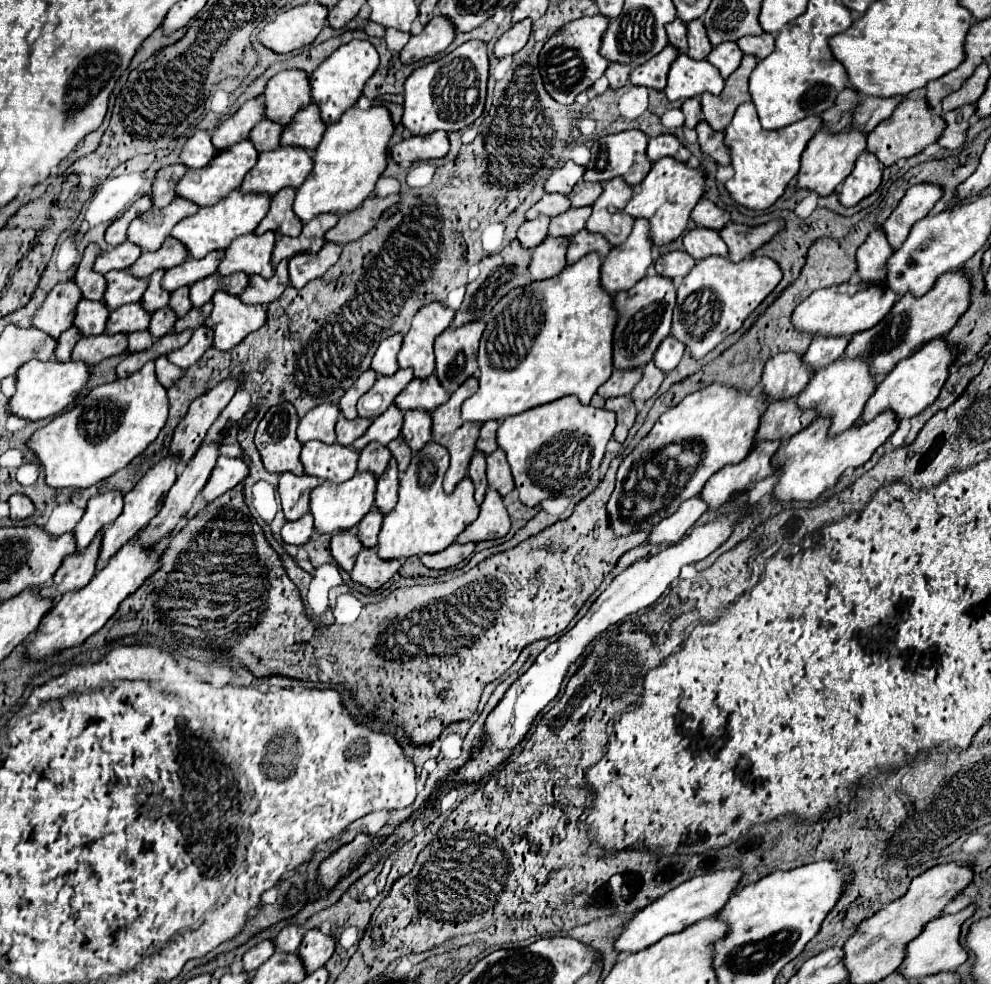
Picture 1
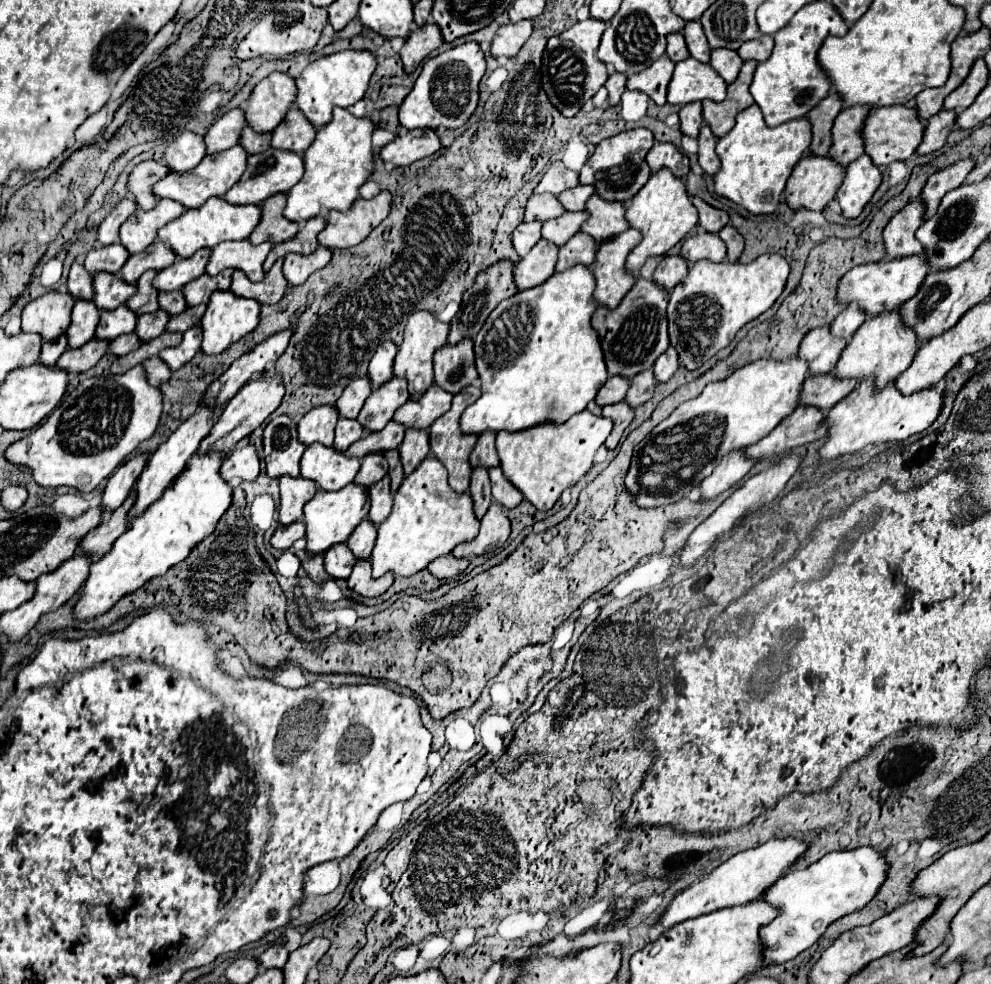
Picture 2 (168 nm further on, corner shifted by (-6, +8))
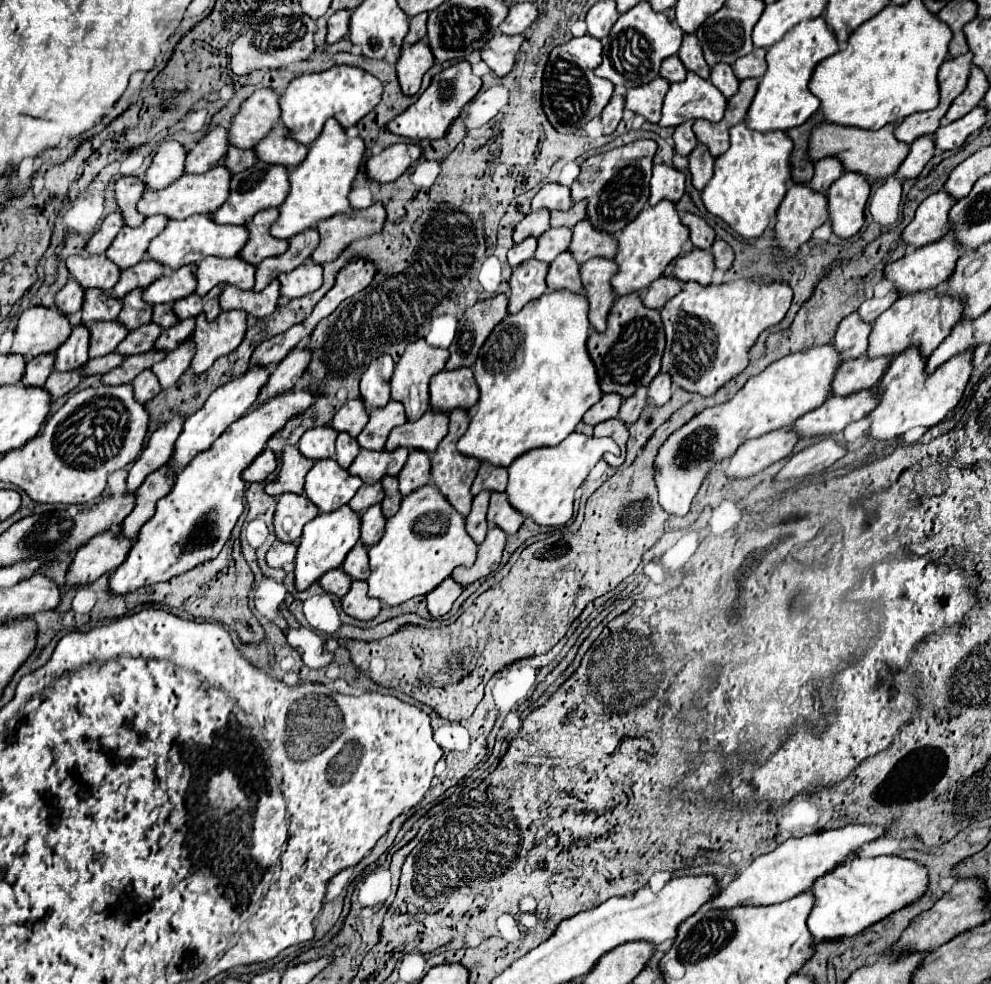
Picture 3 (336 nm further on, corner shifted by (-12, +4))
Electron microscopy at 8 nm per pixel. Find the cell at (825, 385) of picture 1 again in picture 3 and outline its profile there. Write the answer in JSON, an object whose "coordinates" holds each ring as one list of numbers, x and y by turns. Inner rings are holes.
{"coordinates":[[926,290,926,292,916,292,910,296,900,296,886,312,878,316,872,324,870,332,870,344,866,350,866,356,870,358,880,358,880,356,898,356,910,346,918,346,922,356,930,356,938,344,950,334,954,324,960,320,962,304,956,298,950,296,940,296,938,290]]}

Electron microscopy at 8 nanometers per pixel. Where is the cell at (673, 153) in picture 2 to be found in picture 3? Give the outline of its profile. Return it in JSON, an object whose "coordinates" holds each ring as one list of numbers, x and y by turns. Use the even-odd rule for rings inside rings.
{"coordinates":[[654,164,654,174,650,180,650,204,656,204,664,198,678,202,684,194,686,174,668,164]]}

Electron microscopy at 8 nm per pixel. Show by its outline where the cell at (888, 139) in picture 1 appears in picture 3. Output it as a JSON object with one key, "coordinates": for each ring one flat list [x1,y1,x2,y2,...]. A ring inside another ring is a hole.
{"coordinates":[[818,124,812,130,810,138,810,158,816,162,828,154,838,156,844,162,846,172,862,172,868,178,888,178,890,174,896,174,906,158,906,152,910,150,908,144,902,144,894,136,896,124,886,124,886,128,880,130,864,130,864,128,846,128,838,124]]}

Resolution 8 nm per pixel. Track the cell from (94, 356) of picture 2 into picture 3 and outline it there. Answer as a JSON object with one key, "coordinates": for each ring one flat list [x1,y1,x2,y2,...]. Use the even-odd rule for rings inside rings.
{"coordinates":[[84,366,74,370,74,372,58,372,58,370,54,370,48,376,48,380,46,380,46,384,42,388,52,394,52,400,56,400,56,398,64,396,66,392,70,392,72,388,76,388,80,380,84,380]]}

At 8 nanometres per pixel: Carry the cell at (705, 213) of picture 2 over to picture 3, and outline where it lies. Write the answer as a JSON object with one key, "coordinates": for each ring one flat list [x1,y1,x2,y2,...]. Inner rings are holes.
{"coordinates":[[686,212,686,214,682,214,682,222,690,228,690,242,694,244,694,248,704,248,706,250,714,244,716,232,704,218]]}

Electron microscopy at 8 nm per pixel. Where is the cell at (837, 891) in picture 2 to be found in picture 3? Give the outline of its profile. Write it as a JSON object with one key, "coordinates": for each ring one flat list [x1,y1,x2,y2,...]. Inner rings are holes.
{"coordinates":[[876,856,876,858,854,858,852,862,840,864,834,872,818,878,810,892,814,894,814,908,808,916,808,930,814,944,824,940,836,940,854,936,870,924,886,918,888,914,916,902,928,884,928,872,922,864,900,856]]}

